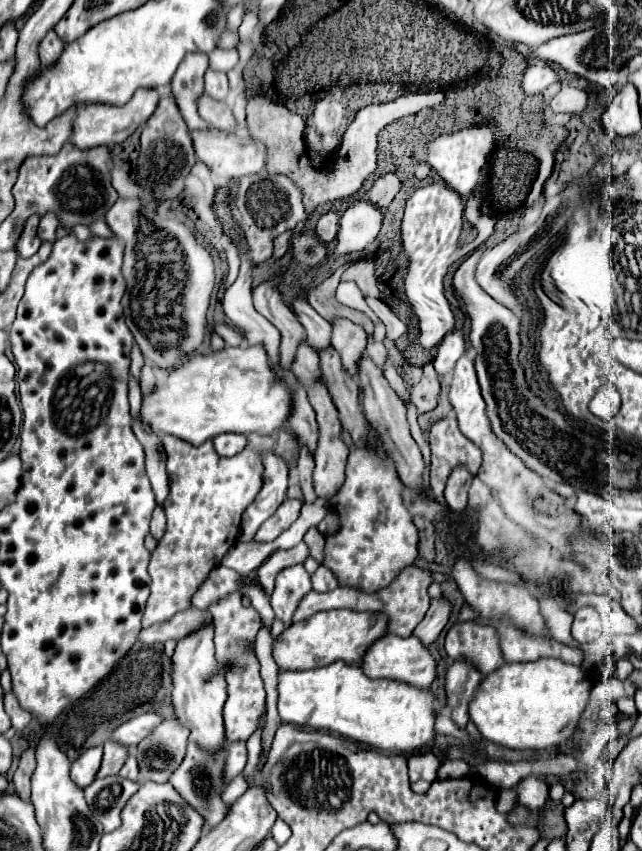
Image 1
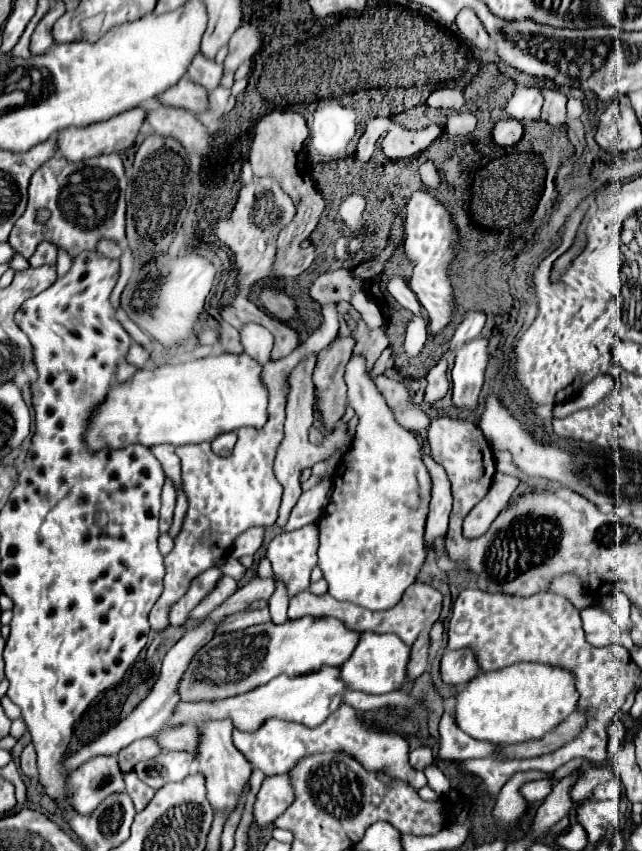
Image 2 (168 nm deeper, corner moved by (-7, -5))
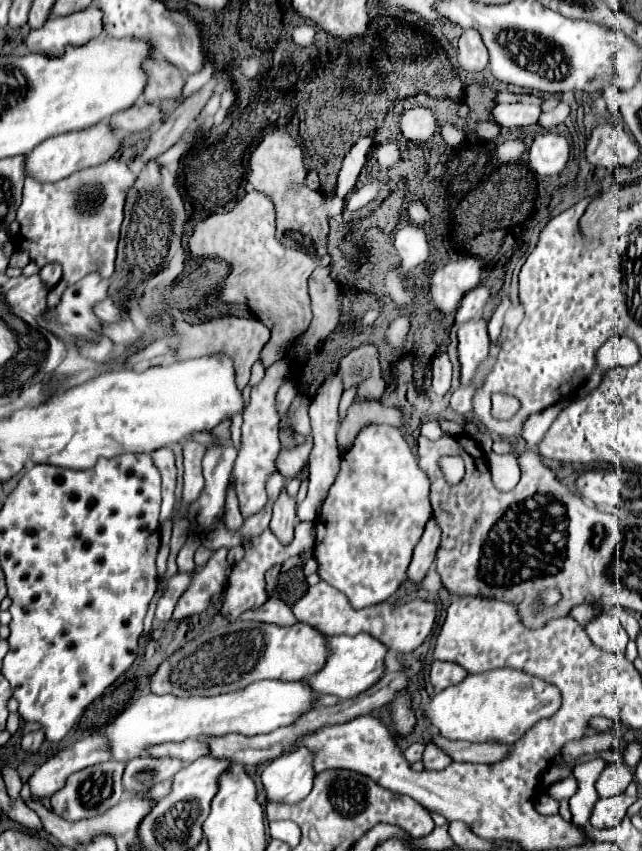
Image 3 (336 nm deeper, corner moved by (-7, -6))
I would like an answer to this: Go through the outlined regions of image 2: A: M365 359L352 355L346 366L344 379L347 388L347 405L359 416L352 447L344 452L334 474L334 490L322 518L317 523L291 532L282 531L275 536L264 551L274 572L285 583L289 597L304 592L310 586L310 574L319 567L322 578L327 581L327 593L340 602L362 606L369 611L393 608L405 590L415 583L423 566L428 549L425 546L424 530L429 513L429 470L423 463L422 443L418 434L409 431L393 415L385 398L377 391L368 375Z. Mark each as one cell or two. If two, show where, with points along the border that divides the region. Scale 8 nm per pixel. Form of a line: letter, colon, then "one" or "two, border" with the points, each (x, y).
A: two, border (317, 523), (318, 548), (316, 555), (318, 560), (316, 566)

